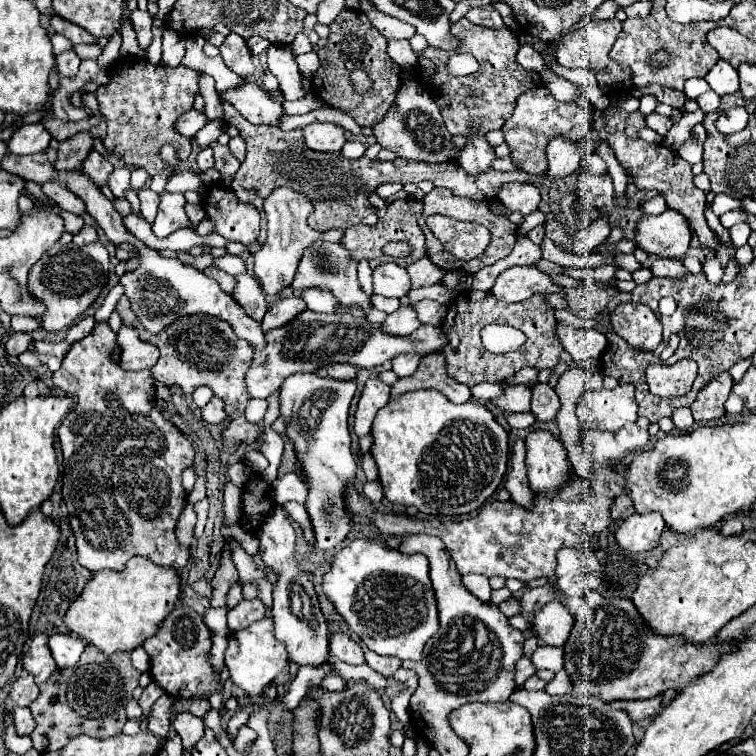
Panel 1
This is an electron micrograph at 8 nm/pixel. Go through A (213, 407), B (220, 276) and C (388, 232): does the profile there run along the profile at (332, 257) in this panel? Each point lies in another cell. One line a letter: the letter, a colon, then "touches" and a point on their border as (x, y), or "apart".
A: apart
B: apart
C: touches (348, 251)

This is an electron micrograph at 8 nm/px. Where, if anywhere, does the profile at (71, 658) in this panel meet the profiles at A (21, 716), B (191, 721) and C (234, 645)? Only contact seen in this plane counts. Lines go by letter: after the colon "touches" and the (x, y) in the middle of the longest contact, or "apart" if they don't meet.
A: apart
B: apart
C: apart

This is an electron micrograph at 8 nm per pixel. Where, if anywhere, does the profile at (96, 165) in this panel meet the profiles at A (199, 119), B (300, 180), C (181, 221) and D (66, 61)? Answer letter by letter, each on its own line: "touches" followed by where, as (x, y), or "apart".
A: apart
B: apart
C: apart
D: apart

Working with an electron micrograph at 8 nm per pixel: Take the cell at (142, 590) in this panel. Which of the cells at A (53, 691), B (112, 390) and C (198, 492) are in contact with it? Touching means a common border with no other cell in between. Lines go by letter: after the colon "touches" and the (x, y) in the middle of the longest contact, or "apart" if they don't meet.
A: touches (106, 653)
B: touches (137, 556)
C: apart

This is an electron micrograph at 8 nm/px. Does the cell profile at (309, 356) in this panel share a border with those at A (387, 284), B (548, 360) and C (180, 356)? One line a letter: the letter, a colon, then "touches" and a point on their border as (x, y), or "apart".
A: apart
B: touches (444, 336)
C: touches (246, 373)

